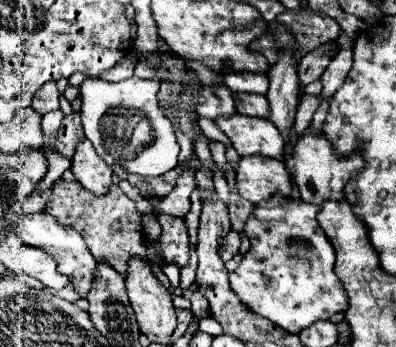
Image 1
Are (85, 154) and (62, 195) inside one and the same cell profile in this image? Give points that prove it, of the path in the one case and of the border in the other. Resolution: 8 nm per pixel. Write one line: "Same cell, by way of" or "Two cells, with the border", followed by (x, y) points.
Two cells, with the border (76, 181), (79, 181), (87, 190), (99, 196), (105, 195), (112, 186), (112, 183), (116, 181)

